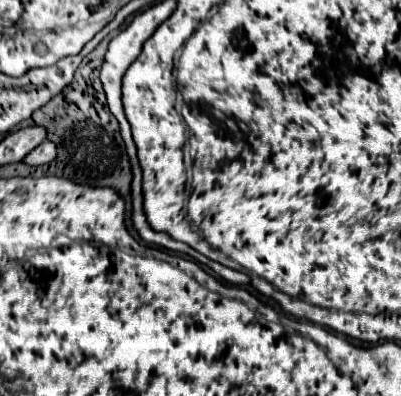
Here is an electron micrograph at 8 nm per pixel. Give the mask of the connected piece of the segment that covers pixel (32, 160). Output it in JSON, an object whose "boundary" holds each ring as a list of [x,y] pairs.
{"boundary":[[[45,140],[41,146],[37,146],[25,156],[25,162],[31,166],[41,166],[53,162],[55,158],[57,158],[57,146],[51,140]]]}

